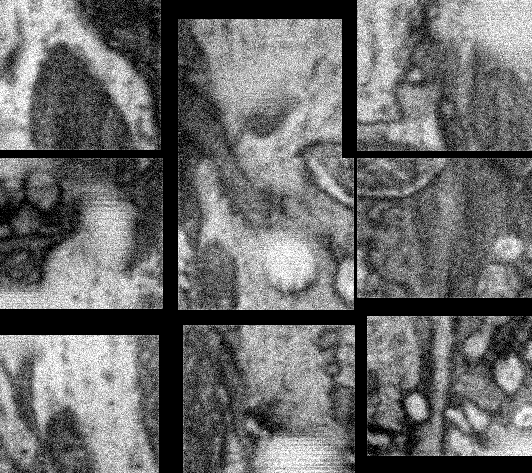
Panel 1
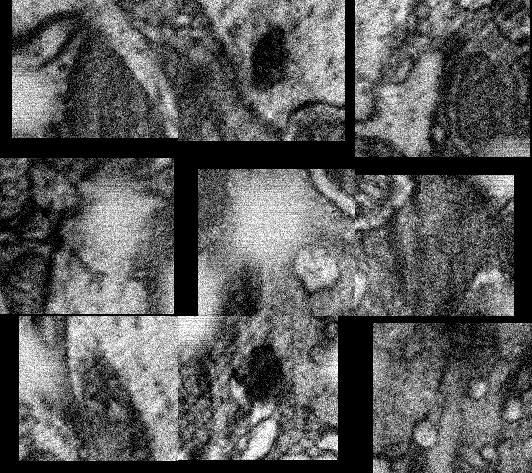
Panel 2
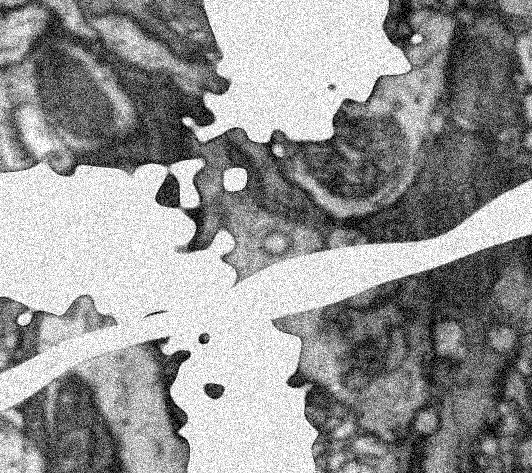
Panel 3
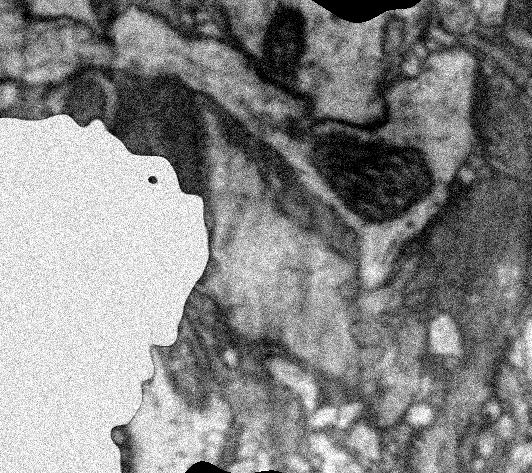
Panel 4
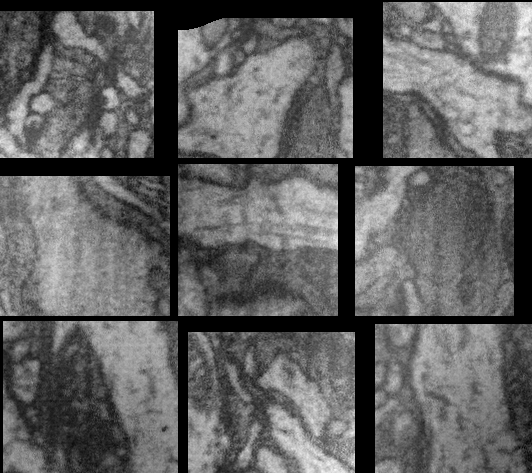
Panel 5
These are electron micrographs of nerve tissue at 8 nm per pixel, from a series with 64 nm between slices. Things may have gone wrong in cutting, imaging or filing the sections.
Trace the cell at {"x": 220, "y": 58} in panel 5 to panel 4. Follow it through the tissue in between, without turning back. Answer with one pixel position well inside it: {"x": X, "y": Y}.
{"x": 411, "y": 67}

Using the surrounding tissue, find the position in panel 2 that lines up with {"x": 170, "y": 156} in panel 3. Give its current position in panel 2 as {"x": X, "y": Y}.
{"x": 209, "y": 175}

